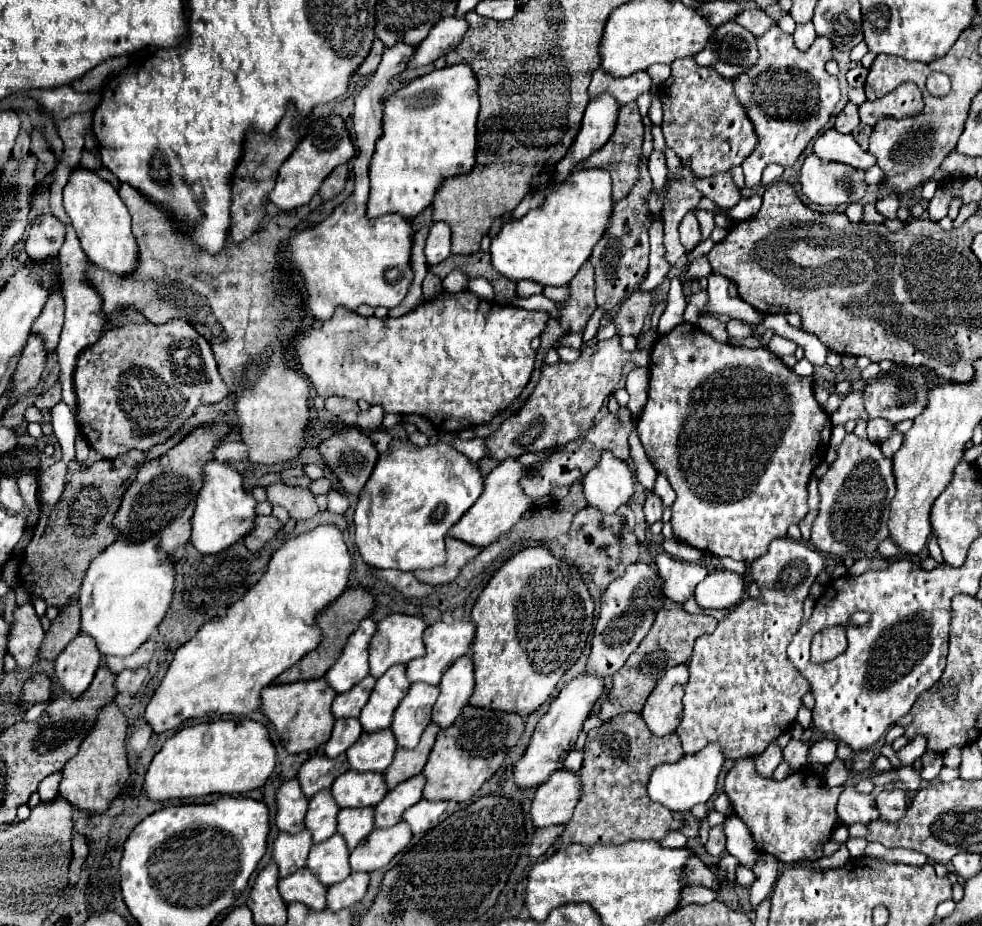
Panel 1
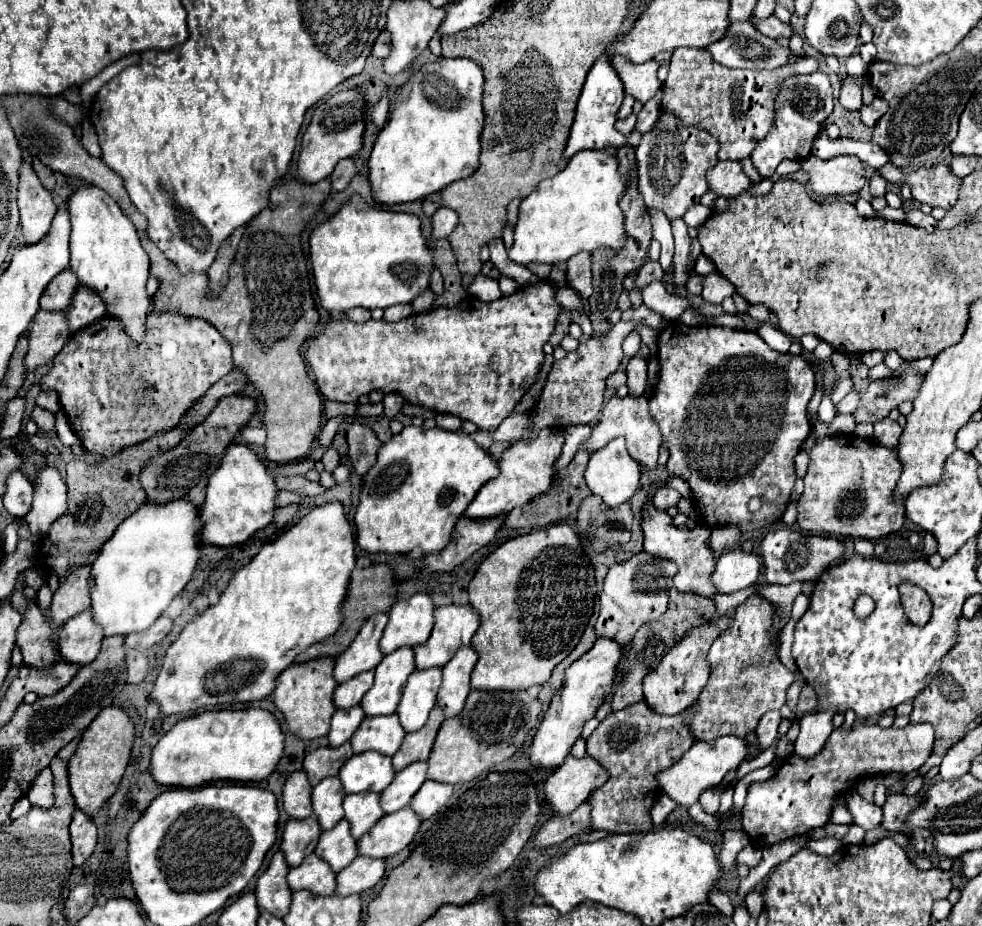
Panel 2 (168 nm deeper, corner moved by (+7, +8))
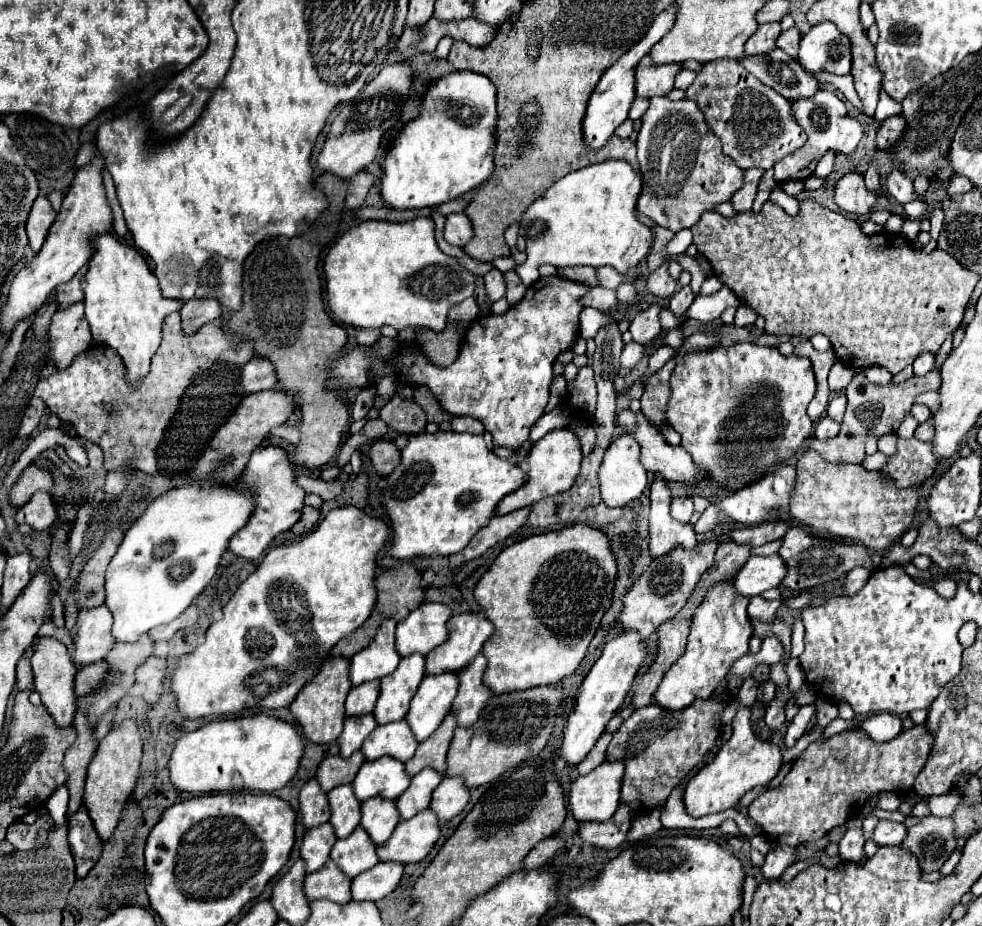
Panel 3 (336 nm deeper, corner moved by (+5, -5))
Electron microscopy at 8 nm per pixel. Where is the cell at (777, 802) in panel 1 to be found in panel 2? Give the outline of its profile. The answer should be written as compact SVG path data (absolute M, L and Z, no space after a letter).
M857 722L849 730L835 728L819 754L815 754L811 758L801 758L797 754L791 754L783 762L783 766L773 774L773 778L765 780L765 782L753 782L749 786L747 800L745 800L745 806L741 810L743 830L751 836L753 844L757 844L761 848L783 842L783 840L793 838L793 836L809 834L811 830L823 826L829 820L833 800L839 794L845 796L853 788L855 782L869 778L871 774L915 772L925 764L925 760L931 756L931 752L933 752L933 728L931 728L931 724L907 724L905 728L893 728L893 726L881 728L877 724Z

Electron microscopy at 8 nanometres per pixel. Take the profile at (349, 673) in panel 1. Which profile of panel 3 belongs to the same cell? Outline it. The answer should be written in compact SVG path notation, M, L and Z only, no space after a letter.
M385 621L371 645L351 657L349 679L353 685L381 679L397 669L401 657L395 651L395 625L395 621Z

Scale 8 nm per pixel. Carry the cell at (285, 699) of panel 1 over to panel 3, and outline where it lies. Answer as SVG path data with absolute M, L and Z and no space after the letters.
M331 657L327 659L321 669L317 671L317 675L297 693L297 697L293 699L293 703L289 705L293 717L297 719L297 723L303 729L303 737L313 741L313 743L333 743L337 741L337 737L341 735L343 729L343 719L345 719L345 697L351 689L351 681L349 681L349 659L345 657Z

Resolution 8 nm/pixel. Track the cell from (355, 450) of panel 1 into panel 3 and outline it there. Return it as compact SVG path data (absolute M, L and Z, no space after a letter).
M379 439L369 449L369 459L377 475L389 475L399 465L399 449L385 439Z

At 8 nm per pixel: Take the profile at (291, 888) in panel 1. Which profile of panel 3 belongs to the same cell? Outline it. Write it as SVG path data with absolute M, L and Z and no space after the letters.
M329 859L319 871L309 873L305 877L305 897L307 901L317 901L317 899L329 899L333 903L345 905L347 901L351 901L351 893L349 893L349 885L351 879L345 877L337 865L333 865L333 861Z

